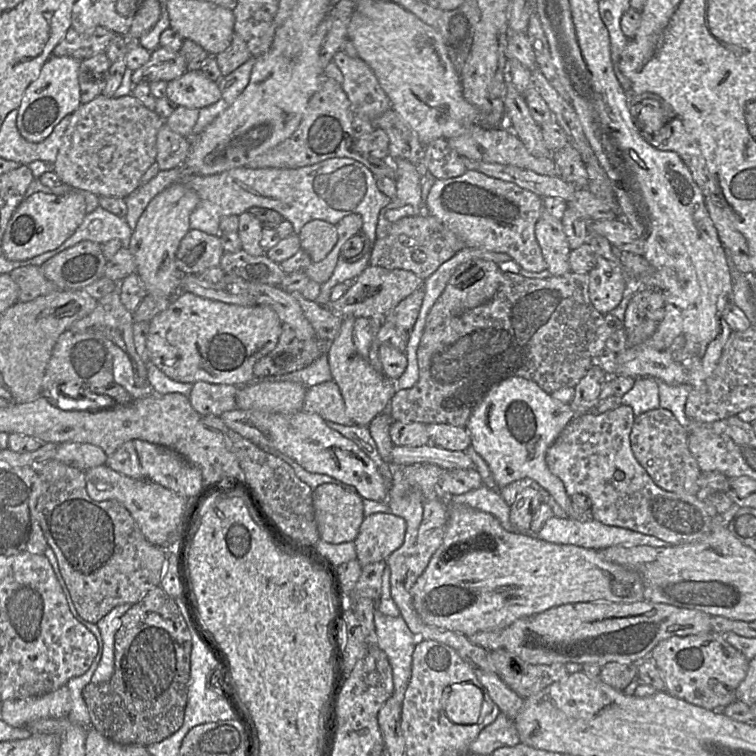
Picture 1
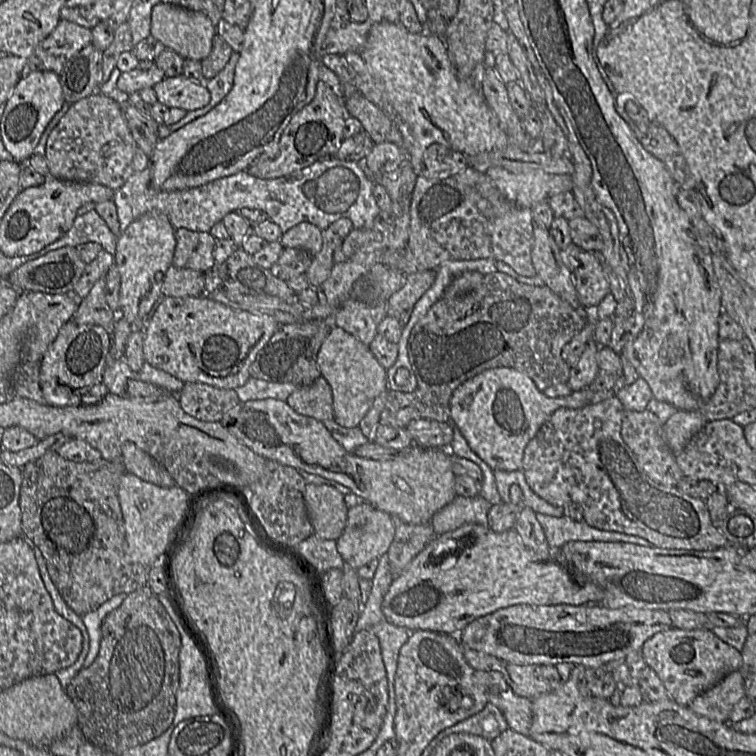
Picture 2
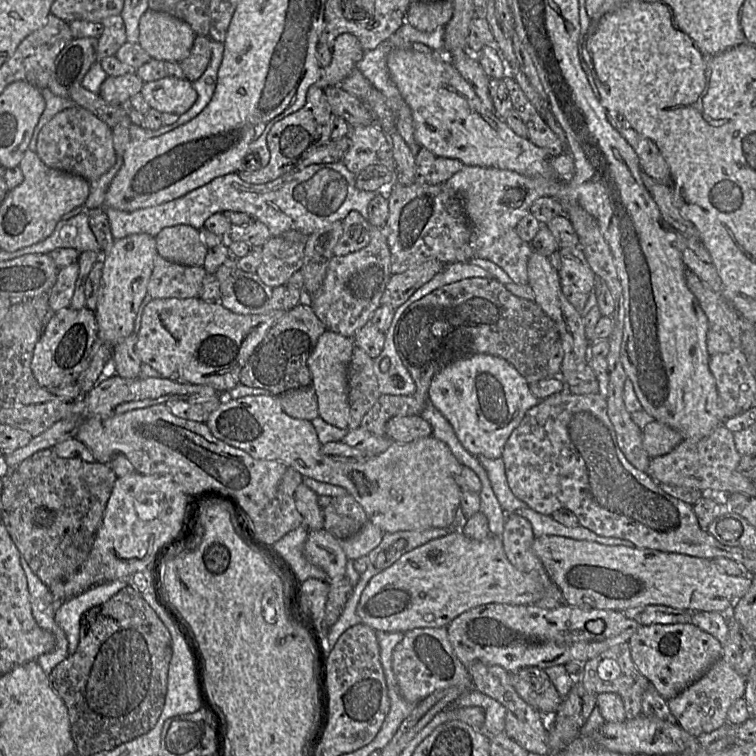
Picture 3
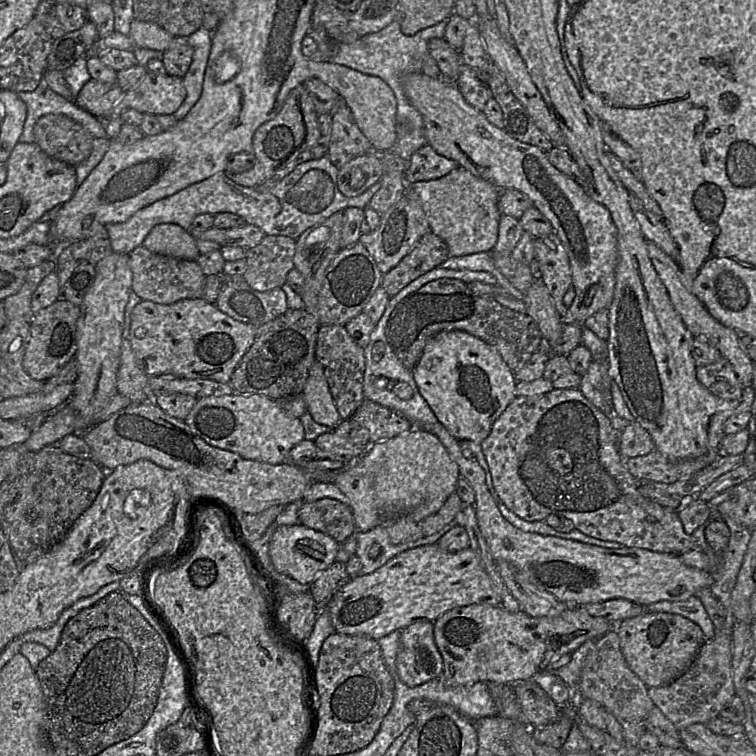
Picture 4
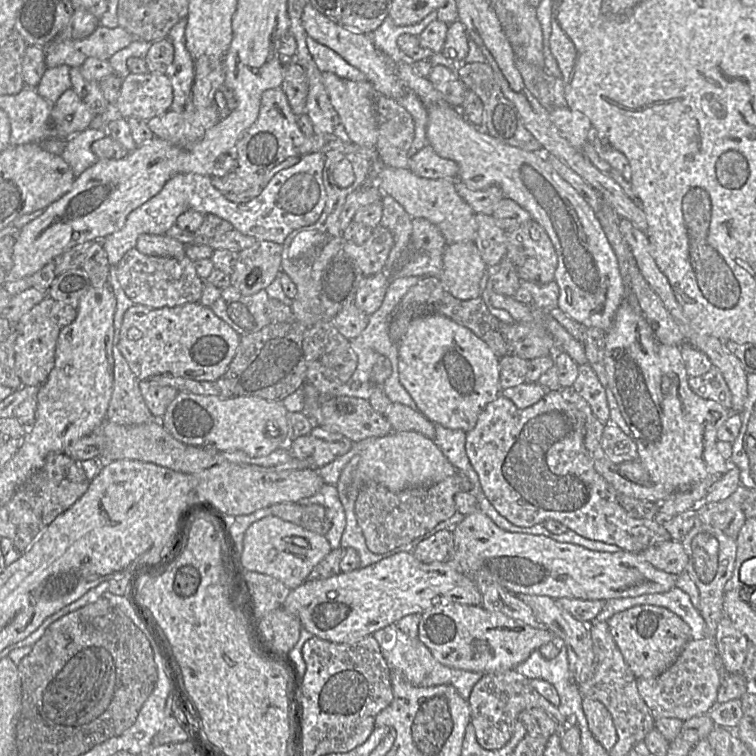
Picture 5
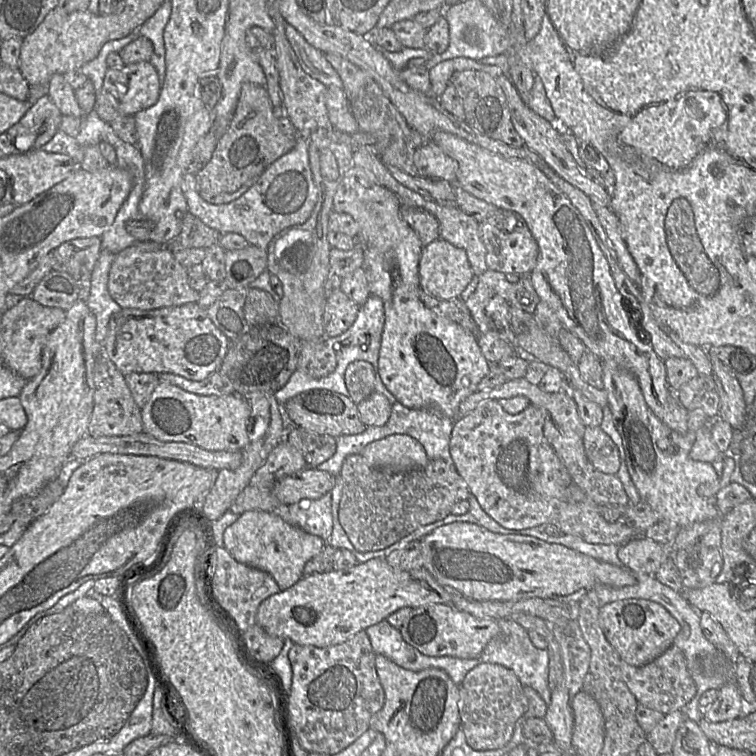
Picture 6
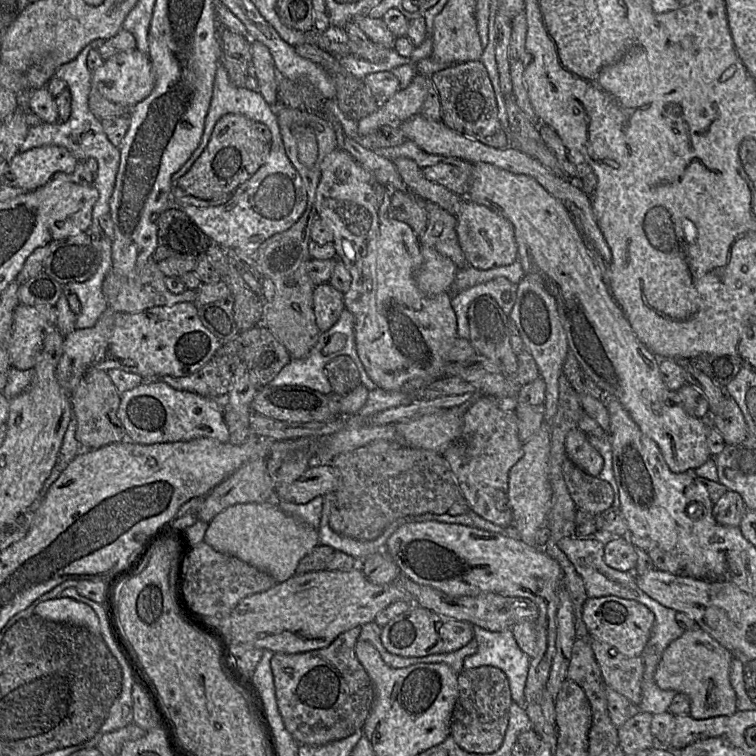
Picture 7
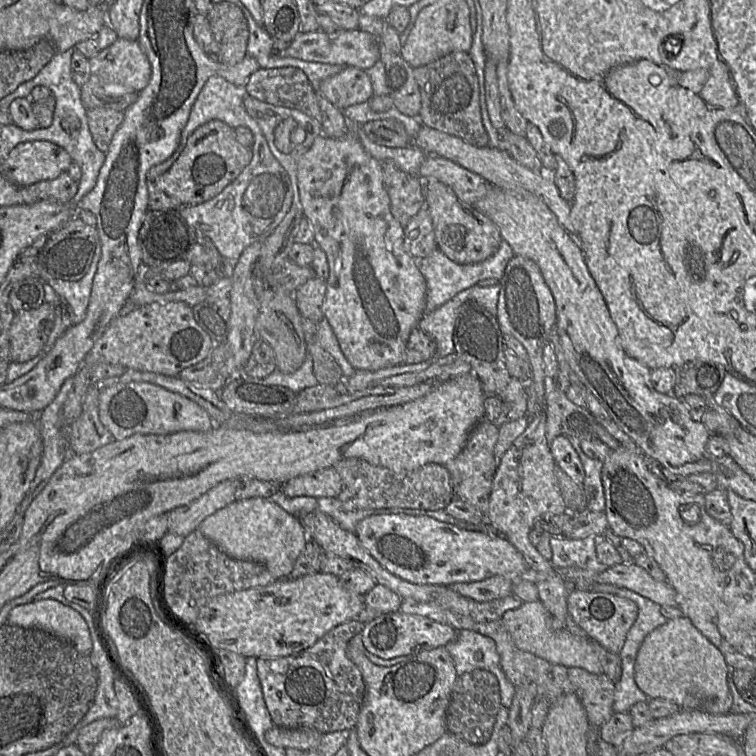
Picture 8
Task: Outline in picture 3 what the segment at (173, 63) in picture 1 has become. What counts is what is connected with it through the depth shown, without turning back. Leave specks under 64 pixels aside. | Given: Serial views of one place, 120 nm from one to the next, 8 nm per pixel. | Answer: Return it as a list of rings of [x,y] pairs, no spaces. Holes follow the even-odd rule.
[[[133,70],[124,75],[109,76],[102,83],[99,95],[109,103],[123,104],[139,93],[144,81]]]

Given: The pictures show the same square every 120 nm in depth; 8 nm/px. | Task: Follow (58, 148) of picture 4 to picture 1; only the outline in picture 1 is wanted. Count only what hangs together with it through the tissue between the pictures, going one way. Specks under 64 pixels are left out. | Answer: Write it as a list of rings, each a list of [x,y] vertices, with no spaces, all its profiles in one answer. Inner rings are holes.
[[[100,95],[70,116],[70,126],[52,171],[63,183],[97,196],[125,198],[135,191],[144,173],[156,163],[157,134],[165,120],[131,95],[117,98]]]

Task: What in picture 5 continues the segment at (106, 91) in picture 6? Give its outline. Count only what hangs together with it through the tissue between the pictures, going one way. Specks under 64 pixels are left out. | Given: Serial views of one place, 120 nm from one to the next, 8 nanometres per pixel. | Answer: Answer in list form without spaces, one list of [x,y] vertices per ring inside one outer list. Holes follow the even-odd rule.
[[[130,72],[123,77],[119,97],[112,105],[123,118],[137,117],[147,121],[169,111],[173,96],[167,74]]]

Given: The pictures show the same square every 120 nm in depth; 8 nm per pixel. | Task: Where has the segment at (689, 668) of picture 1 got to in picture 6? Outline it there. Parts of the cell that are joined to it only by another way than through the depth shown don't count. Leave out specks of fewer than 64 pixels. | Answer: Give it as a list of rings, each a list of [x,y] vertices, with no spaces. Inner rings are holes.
[[[624,599],[599,608],[599,623],[603,633],[622,661],[643,666],[662,655],[672,645],[681,627],[660,604],[645,599]]]

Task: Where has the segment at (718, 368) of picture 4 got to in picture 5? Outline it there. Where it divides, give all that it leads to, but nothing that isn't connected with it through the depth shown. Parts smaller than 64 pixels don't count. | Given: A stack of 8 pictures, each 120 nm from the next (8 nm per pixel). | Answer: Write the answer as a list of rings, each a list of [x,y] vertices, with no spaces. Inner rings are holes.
[[[713,366],[704,375],[690,377],[688,384],[701,398],[713,400],[725,408],[731,408],[732,395],[718,368]]]

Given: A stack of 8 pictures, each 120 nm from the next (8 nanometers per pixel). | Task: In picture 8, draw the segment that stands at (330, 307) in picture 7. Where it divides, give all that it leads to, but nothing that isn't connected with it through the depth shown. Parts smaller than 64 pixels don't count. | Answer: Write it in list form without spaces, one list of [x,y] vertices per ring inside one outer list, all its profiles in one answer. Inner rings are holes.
[[[315,276],[298,287],[294,298],[302,317],[319,322],[324,318],[323,302],[326,294],[324,279]]]

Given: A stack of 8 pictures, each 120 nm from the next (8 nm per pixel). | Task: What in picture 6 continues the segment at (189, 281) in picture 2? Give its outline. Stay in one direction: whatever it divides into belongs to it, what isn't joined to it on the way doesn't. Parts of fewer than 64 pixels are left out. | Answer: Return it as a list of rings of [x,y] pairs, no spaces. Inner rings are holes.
[[[135,245],[115,255],[112,262],[108,290],[121,308],[151,310],[169,306],[197,303],[199,292],[188,283],[187,268],[182,266],[166,247],[156,251],[142,251]]]

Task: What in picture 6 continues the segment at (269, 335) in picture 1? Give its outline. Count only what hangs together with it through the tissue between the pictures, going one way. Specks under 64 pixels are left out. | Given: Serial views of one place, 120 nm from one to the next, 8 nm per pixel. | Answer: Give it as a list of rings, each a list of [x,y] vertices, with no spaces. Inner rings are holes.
[[[197,303],[151,310],[124,308],[110,317],[102,345],[105,355],[124,374],[172,373],[201,381],[217,371],[231,341]]]

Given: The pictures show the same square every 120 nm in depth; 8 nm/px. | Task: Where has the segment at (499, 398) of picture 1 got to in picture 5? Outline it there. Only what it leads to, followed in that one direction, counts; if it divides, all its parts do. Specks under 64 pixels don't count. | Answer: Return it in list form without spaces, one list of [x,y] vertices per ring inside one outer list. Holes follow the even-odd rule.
[[[433,314],[414,318],[410,322],[406,334],[398,344],[398,353],[399,381],[414,400],[417,406],[417,410],[427,419],[429,419],[433,424],[439,424],[448,429],[460,429],[467,433],[475,427],[479,414],[487,406],[487,404],[497,399],[502,393],[500,387],[499,357],[483,340],[478,338],[472,331],[455,323],[445,316]]]

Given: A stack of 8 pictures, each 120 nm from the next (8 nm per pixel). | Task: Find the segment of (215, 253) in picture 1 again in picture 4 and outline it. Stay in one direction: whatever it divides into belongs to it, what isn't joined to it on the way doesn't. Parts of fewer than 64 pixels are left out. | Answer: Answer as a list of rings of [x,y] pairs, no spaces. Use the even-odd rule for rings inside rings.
[[[159,224],[145,237],[143,247],[153,253],[180,260],[196,260],[200,256],[197,240],[190,230],[173,224]]]

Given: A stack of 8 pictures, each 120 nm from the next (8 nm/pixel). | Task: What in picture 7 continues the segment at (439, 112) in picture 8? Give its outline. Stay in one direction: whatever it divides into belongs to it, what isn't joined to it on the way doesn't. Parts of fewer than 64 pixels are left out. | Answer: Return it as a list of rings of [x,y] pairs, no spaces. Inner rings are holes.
[[[481,61],[453,64],[432,74],[431,80],[439,93],[441,121],[445,125],[488,146],[505,148],[511,145],[498,118],[498,103],[492,81]]]

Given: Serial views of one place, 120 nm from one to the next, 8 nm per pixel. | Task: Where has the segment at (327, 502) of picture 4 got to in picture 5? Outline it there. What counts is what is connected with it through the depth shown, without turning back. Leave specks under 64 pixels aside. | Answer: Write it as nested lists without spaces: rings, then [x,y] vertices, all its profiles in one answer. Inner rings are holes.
[[[280,503],[268,508],[273,516],[323,536],[331,528],[326,509],[318,504],[303,506],[298,503]]]

